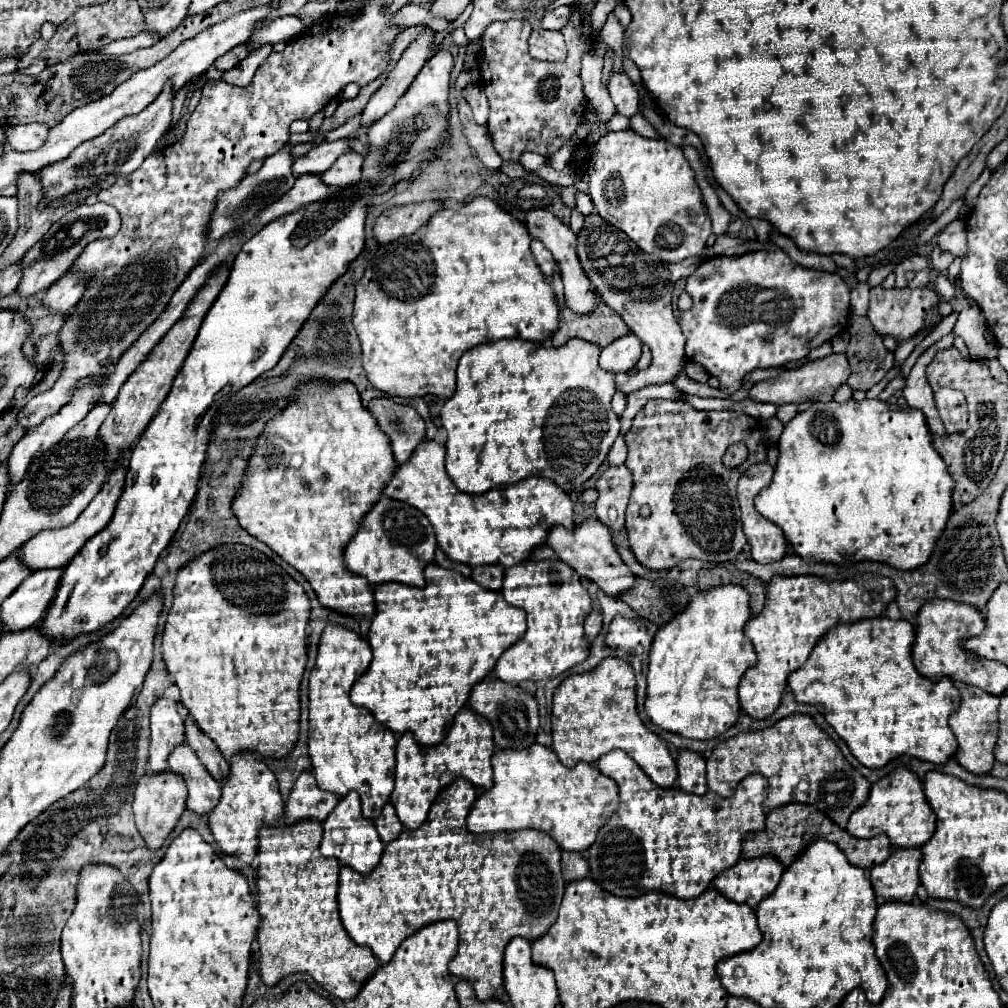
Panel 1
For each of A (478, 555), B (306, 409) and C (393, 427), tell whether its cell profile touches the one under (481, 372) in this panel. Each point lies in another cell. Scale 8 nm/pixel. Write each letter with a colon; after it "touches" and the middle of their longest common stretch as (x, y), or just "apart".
A: touches (496, 486)
B: apart
C: apart

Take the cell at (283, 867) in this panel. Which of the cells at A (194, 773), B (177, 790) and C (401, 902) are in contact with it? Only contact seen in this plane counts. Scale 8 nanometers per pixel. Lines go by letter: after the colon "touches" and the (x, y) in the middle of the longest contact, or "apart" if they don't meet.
A: apart
B: apart
C: touches (344, 926)

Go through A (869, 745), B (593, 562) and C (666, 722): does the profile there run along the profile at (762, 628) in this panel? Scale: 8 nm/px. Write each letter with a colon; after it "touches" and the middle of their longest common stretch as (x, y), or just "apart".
A: touches (823, 638)
B: apart
C: touches (749, 667)

